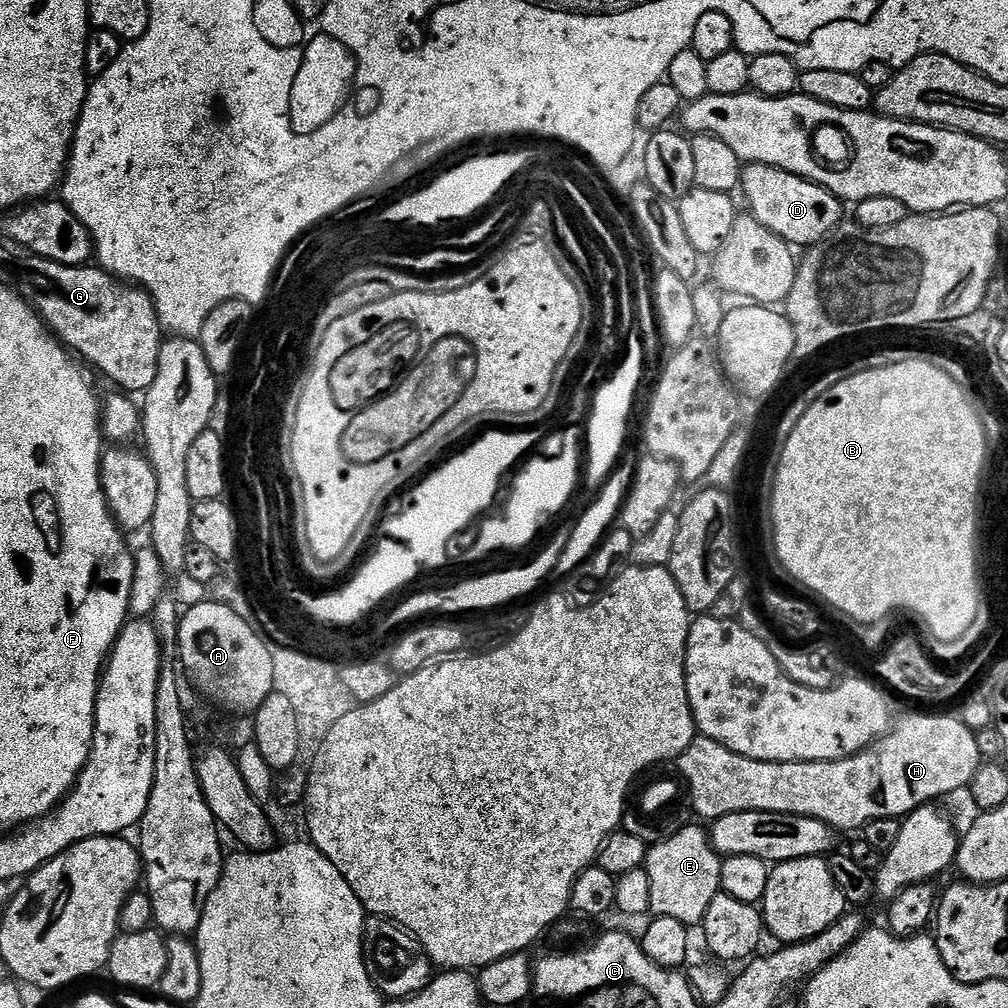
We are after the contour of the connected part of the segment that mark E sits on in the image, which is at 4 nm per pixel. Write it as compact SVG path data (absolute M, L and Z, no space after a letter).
M677 827L672 835L654 843L648 849L646 867L650 878L650 906L652 916L678 918L689 926L703 921L710 902L721 895L720 866L722 857L712 848L709 833L700 828Z

